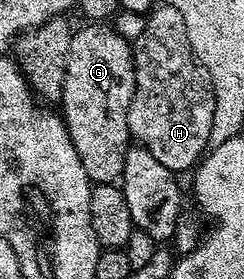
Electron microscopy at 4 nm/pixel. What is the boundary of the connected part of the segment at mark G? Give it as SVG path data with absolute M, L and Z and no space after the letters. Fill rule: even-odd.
M84 24L84 26L75 31L72 35L72 43L70 44L70 60L66 64L66 80L64 81L64 91L60 97L59 105L64 106L62 109L62 117L66 128L70 132L70 138L74 140L74 146L78 148L78 158L82 160L82 168L86 168L86 176L93 184L116 184L123 179L124 165L126 164L126 152L130 145L130 135L128 133L128 113L130 112L130 104L134 100L134 92L136 91L136 55L134 46L129 39L123 38L112 24Z

